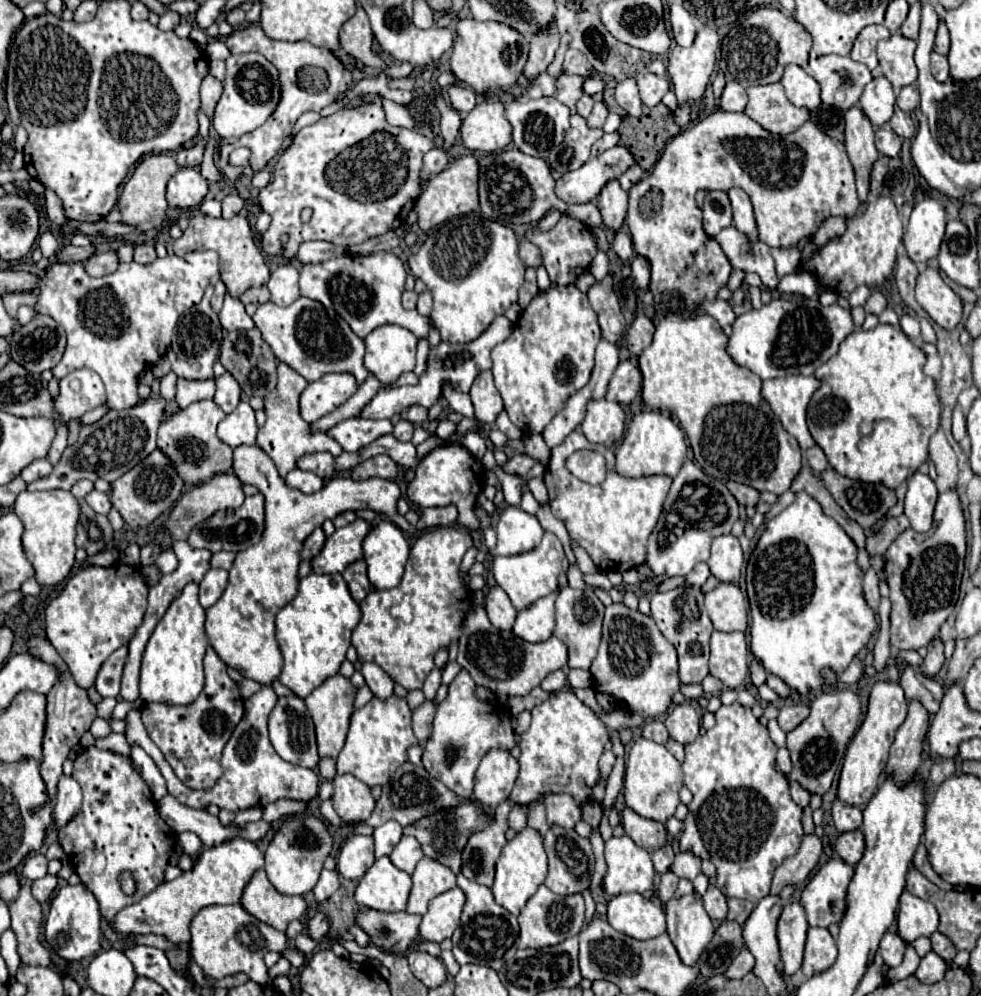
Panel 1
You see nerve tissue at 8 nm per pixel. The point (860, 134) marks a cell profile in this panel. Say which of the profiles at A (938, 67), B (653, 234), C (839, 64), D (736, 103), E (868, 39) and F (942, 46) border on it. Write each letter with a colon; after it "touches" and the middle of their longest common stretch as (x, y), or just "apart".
A: apart
B: touches (853, 173)
C: touches (850, 107)
D: apart
E: apart
F: apart

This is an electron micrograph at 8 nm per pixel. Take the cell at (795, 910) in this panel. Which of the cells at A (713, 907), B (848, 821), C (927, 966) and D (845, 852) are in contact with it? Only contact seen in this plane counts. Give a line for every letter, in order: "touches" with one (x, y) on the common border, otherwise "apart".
A: apart
B: apart
C: apart
D: apart

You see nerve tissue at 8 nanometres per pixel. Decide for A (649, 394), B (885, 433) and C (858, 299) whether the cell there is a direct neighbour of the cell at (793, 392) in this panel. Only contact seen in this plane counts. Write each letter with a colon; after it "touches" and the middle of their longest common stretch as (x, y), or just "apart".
A: touches (778, 418)
B: touches (806, 409)
C: apart

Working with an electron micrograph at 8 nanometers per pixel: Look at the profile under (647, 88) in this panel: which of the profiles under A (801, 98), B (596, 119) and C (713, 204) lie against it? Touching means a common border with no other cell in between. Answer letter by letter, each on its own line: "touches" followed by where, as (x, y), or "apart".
A: apart
B: apart
C: apart

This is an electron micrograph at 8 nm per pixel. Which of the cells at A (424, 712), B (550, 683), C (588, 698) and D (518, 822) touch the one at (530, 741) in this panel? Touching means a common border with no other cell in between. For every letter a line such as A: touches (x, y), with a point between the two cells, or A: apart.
A: apart
B: touches (558, 690)
C: touches (581, 701)
D: touches (520, 804)

